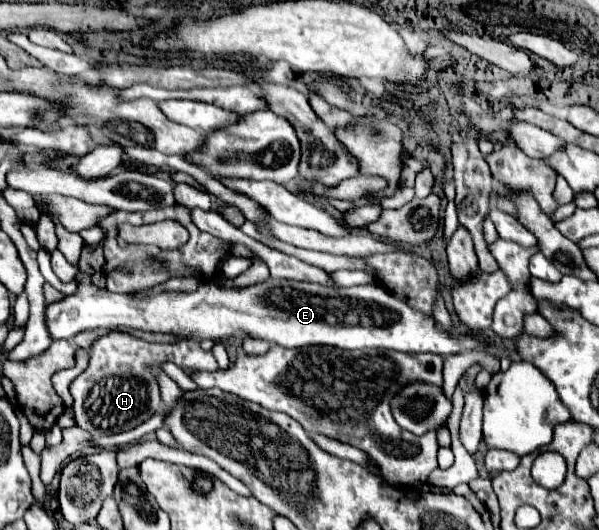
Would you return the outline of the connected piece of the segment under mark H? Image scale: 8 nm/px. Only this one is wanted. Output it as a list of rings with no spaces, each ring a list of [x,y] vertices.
[[[109,332],[91,346],[89,366],[69,386],[73,396],[75,424],[91,436],[111,436],[131,430],[149,420],[161,408],[159,386],[147,366],[175,362],[183,370],[217,370],[217,360],[211,352],[203,352],[197,340],[177,344],[151,344],[123,332]]]

